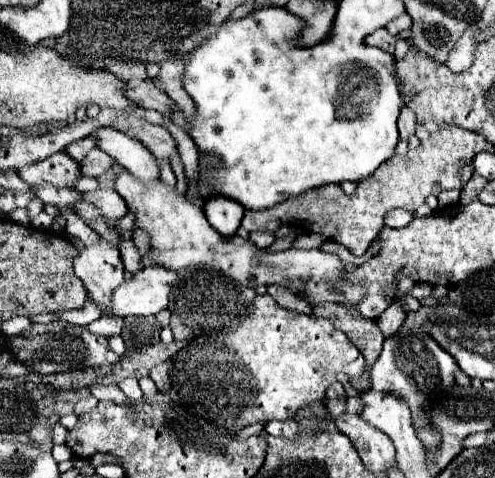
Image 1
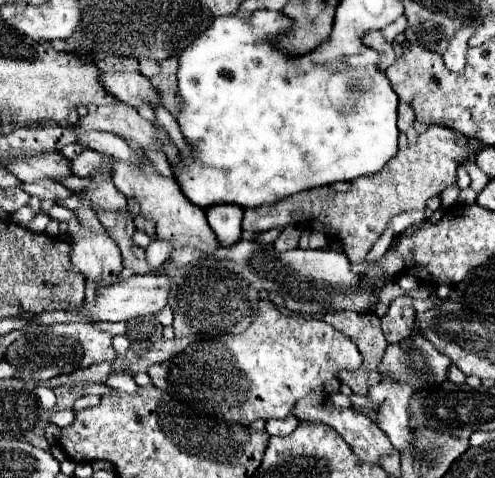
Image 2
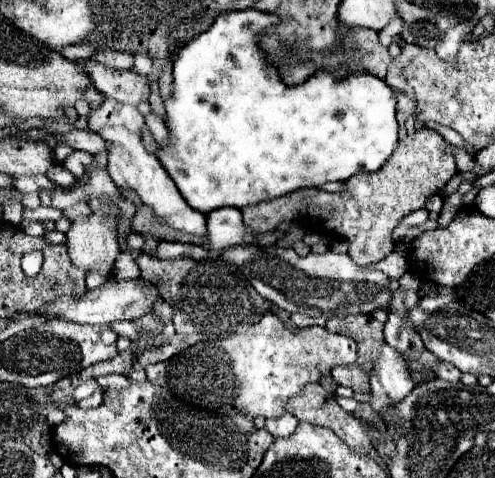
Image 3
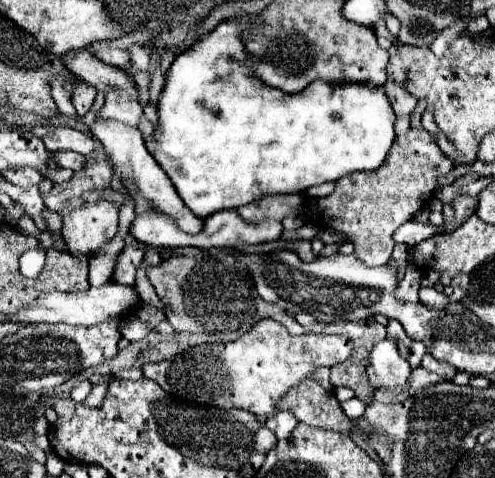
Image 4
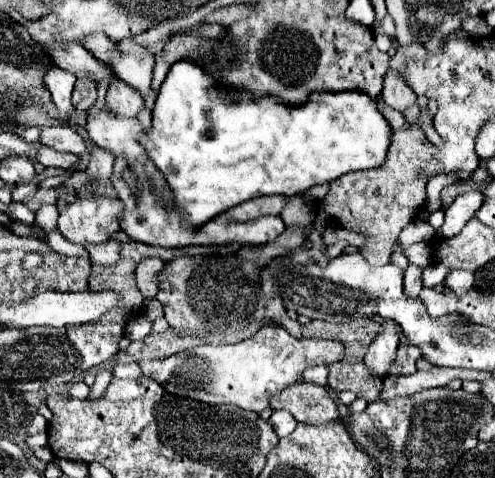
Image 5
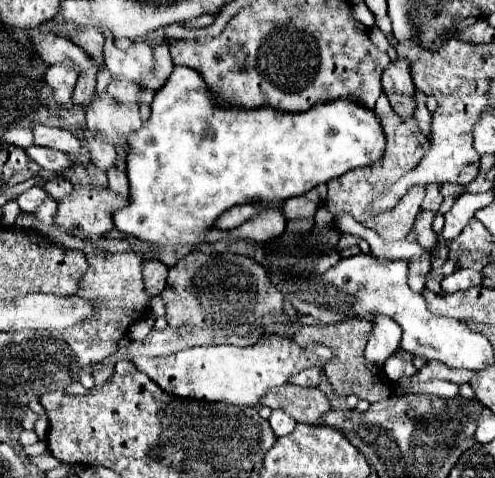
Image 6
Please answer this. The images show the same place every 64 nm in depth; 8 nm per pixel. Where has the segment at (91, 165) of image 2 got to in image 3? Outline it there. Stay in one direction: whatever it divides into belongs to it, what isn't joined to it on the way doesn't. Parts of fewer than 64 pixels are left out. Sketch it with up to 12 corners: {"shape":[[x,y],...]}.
{"shape":[[72,152],[62,166],[80,178],[94,156],[88,152]]}

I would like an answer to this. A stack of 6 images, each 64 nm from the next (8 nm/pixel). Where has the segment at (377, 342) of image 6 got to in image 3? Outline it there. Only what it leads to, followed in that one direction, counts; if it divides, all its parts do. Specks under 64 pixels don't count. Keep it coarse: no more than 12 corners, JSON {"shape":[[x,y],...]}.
{"shape":[[390,344],[374,362],[372,394],[406,398],[408,362]]}

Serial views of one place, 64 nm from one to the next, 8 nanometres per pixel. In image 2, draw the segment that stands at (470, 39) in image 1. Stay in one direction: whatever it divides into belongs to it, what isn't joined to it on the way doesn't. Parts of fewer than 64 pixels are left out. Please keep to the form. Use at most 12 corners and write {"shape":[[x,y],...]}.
{"shape":[[450,40],[442,58],[448,68],[460,72],[466,64],[466,46]]}

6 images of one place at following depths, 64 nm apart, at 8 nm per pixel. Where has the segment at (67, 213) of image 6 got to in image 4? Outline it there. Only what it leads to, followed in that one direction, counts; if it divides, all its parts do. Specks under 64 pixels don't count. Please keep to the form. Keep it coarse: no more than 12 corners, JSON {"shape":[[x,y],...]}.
{"shape":[[116,202],[62,216],[70,254],[88,260],[118,232]]}

